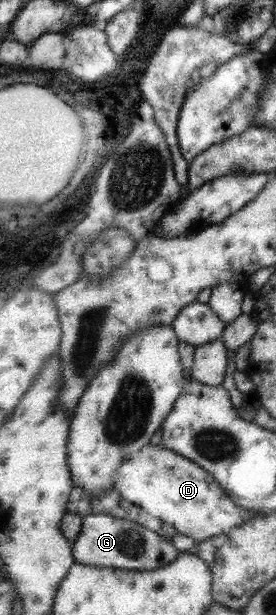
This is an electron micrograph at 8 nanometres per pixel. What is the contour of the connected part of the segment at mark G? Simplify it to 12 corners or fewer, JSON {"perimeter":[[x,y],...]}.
{"perimeter":[[82,517],[74,563],[154,570],[179,554],[126,519]]}

